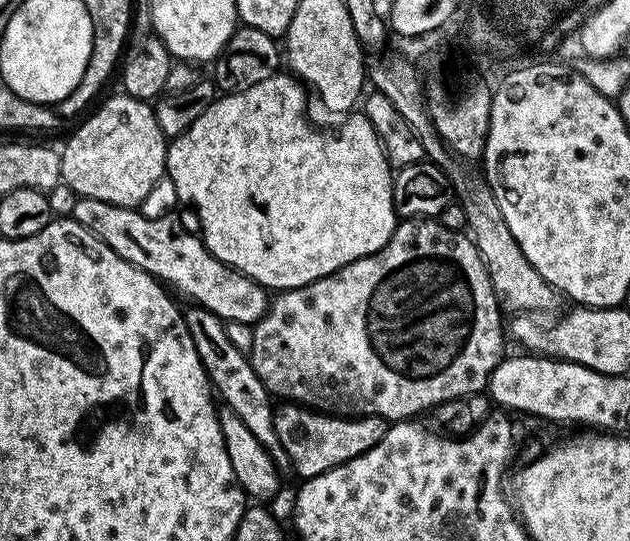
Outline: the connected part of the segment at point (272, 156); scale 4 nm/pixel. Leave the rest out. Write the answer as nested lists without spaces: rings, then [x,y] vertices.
[[[278,71],[274,77],[265,79],[263,83],[255,87],[242,89],[240,93],[226,93],[218,96],[207,107],[207,111],[203,111],[203,115],[199,115],[199,119],[191,123],[191,127],[183,131],[183,135],[172,138],[168,142],[165,150],[167,181],[173,184],[173,189],[183,204],[193,205],[198,219],[201,220],[199,236],[211,251],[211,255],[215,255],[215,259],[219,259],[224,265],[230,265],[243,275],[255,279],[270,291],[298,289],[339,271],[344,265],[350,265],[352,261],[357,261],[360,257],[379,252],[391,239],[391,235],[397,230],[399,224],[393,202],[395,169],[389,163],[389,156],[385,154],[385,149],[381,146],[375,127],[371,127],[371,123],[363,115],[357,115],[357,117],[349,115],[342,120],[346,121],[342,123],[337,138],[329,141],[327,134],[316,133],[309,126],[309,121],[305,118],[305,93],[307,94],[306,86],[296,76],[285,71]]]

